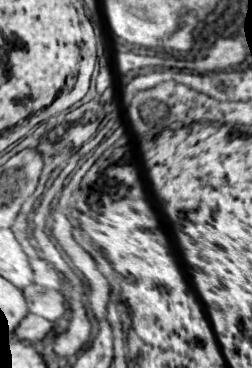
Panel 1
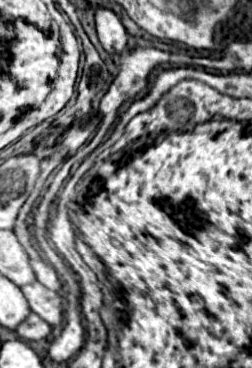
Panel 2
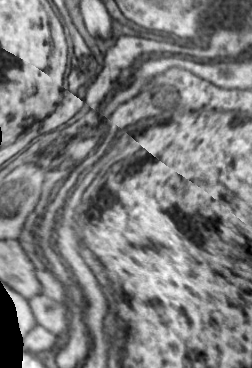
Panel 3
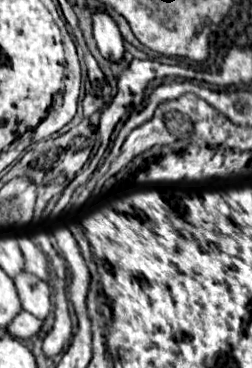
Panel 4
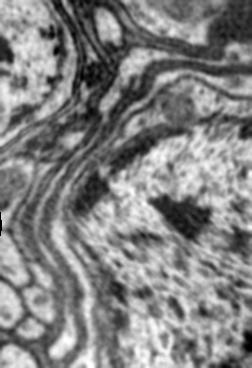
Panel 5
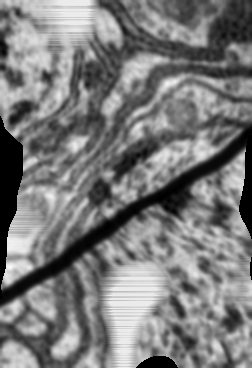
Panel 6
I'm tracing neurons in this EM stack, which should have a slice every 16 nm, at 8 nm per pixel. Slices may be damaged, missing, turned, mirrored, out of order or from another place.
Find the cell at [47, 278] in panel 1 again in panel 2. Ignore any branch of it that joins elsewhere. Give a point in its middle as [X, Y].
[46, 274]

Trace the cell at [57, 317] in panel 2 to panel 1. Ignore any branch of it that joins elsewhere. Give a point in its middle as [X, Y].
[50, 302]

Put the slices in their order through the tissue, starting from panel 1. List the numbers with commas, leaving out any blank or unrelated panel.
1, 4, 3, 5, 6, 2

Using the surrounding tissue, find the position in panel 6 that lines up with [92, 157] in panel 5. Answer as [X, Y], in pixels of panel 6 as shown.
[95, 163]

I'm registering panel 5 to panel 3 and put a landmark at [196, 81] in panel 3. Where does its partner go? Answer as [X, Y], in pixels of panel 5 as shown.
[207, 90]

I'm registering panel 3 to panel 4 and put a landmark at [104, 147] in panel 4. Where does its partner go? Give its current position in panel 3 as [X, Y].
[110, 136]

